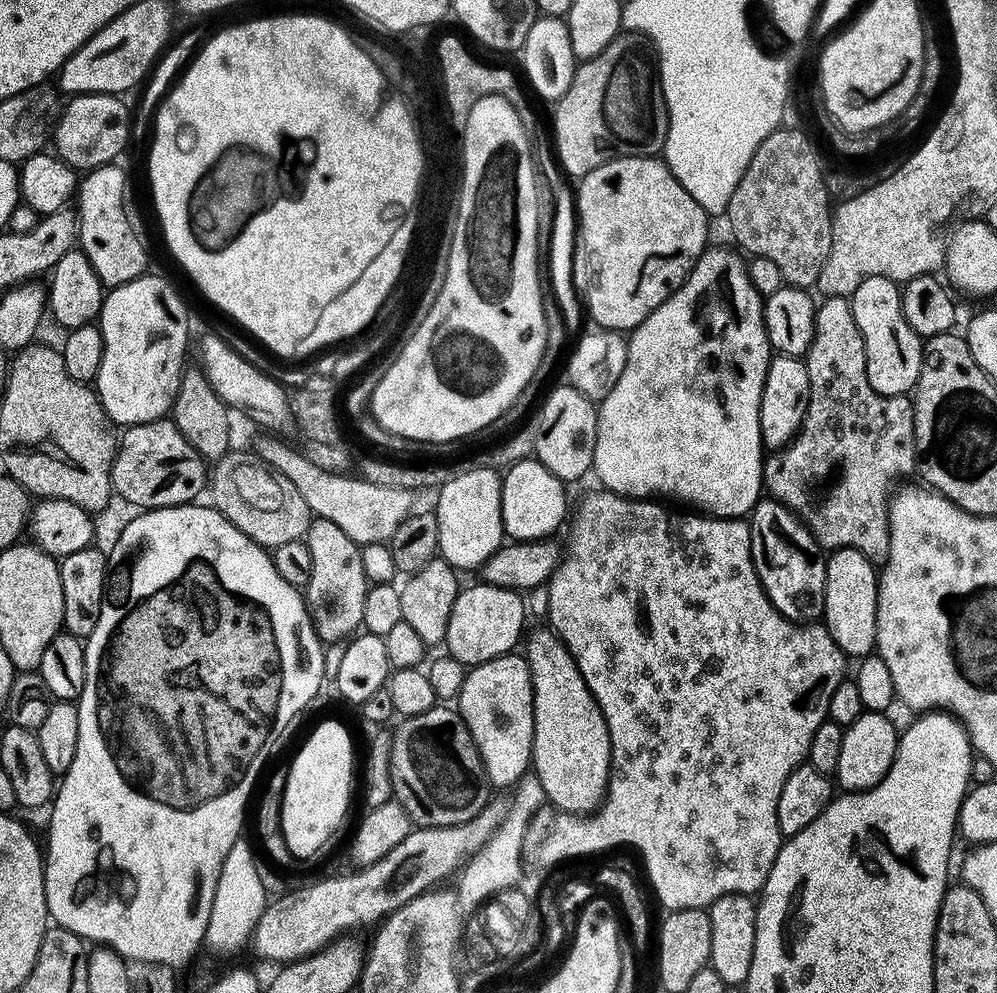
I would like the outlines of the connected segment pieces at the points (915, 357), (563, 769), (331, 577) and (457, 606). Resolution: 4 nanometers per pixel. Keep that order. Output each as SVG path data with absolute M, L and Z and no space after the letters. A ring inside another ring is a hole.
M875 276L866 278L858 290L851 294L854 322L862 334L866 346L866 374L870 386L883 396L903 396L915 389L920 377L920 367L924 357L922 337L910 330L910 322L902 314L900 301L901 285L890 278Z
M555 646L556 648L528 648L523 649L522 655L524 661L528 664L528 669L532 675L532 705L534 706L534 738L532 739L532 763L531 771L536 773L538 781L541 782L542 788L545 790L545 798L549 805L554 806L553 809L570 812L574 816L583 816L591 814L597 809L608 790L608 775L612 769L612 743L610 742L610 730L606 726L606 718L602 714L602 710L598 706L598 702L594 698L594 694L590 694L590 690L586 686L586 682L582 678L582 674L578 670L578 666L574 662L574 658L570 654L570 650L563 646Z
M315 517L305 536L311 554L311 574L304 587L308 614L323 643L343 641L363 623L368 589L361 547L329 519Z
M477 582L461 587L454 598L454 610L450 610L450 622L446 626L447 655L466 666L481 664L490 658L505 656L513 651L524 632L526 600L517 589L499 588L493 584Z

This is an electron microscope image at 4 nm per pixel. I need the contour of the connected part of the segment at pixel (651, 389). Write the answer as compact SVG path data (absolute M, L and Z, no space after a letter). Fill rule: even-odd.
M715 246L705 248L696 265L690 270L690 274L680 283L672 296L666 298L666 302L662 302L662 306L658 306L658 310L650 313L637 328L631 329L627 337L628 353L625 369L614 383L614 388L596 408L596 445L592 468L594 476L596 472L597 478L604 483L601 485L607 491L617 492L619 496L629 498L648 498L651 497L651 492L657 492L660 496L673 496L674 499L684 503L681 505L691 506L701 513L725 518L747 517L756 507L756 503L762 499L766 452L760 439L760 402L762 386L766 382L768 361L772 359L774 353L772 345L768 343L764 325L764 300L750 278L745 257L739 251L736 252Z

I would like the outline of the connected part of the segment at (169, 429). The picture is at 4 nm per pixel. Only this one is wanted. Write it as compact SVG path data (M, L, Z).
M170 418L151 420L145 424L134 424L123 429L116 446L116 457L112 463L112 490L117 497L121 496L136 510L149 508L173 508L179 504L190 504L197 499L200 491L205 491L210 480L210 472L206 462L186 442L186 438L178 430L176 423Z

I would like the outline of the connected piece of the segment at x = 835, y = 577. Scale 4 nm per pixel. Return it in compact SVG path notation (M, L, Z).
M837 548L826 560L826 594L822 623L838 642L845 657L873 655L876 646L876 611L878 610L878 568L853 548Z

